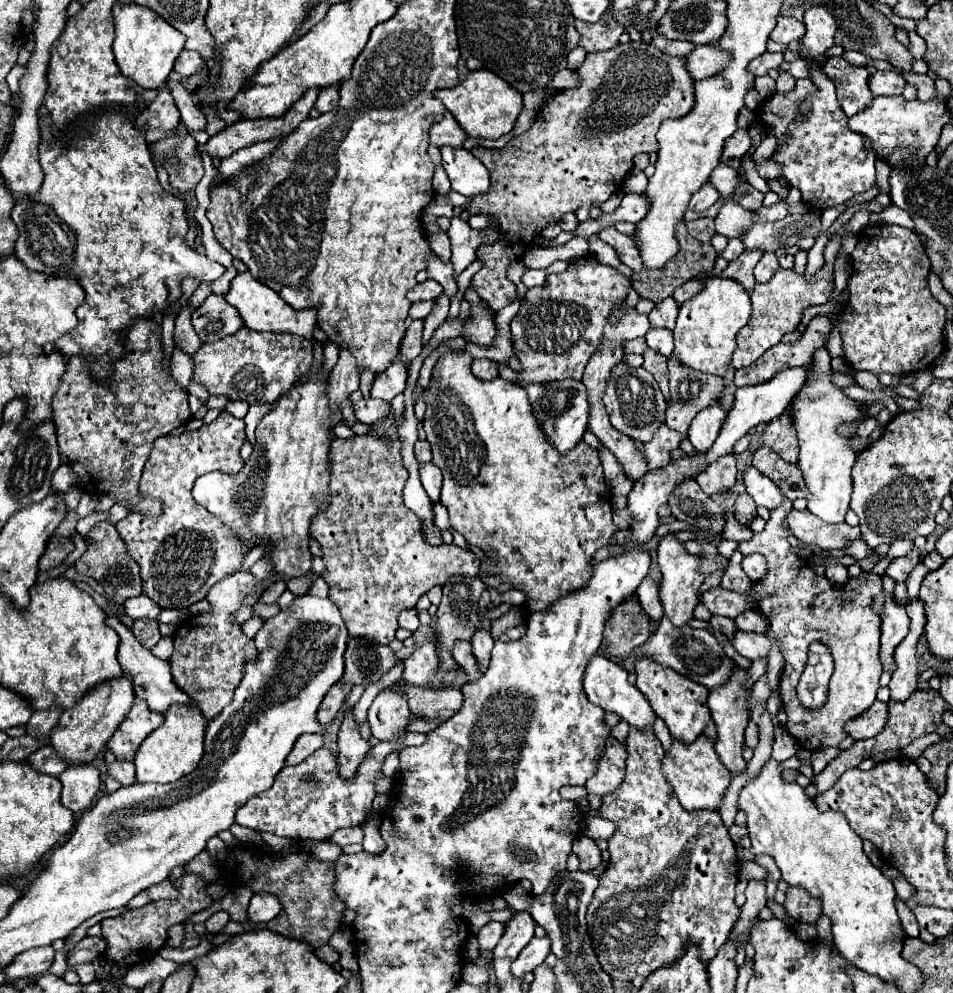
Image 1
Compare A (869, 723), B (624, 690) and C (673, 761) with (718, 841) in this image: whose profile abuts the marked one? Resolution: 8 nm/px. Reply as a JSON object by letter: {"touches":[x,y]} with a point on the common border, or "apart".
{"A":"apart","B":{"touches":[640,728]},"C":{"touches":[674,792]}}

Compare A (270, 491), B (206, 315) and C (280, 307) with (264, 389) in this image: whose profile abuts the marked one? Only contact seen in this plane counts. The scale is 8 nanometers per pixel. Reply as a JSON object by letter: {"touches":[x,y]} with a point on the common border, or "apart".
{"A":{"touches":[286,392]},"B":{"touches":[224,336]},"C":{"touches":[277,332]}}

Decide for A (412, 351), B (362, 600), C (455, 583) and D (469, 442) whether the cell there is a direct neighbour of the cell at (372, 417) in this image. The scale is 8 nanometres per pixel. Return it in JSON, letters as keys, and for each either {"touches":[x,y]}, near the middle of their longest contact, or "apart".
{"A":"apart","B":{"touches":[381,419]},"C":"apart","D":"apart"}

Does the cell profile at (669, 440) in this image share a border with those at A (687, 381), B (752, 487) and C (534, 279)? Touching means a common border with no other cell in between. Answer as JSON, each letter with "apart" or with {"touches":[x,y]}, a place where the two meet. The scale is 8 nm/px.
{"A":{"touches":[674,429]},"B":"apart","C":"apart"}

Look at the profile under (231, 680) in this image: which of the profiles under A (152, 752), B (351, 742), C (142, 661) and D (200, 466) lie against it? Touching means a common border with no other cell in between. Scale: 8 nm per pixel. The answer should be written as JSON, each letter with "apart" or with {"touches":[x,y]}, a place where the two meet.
{"A":{"touches":[201,712]},"B":"apart","C":{"touches":[178,685]},"D":{"touches":[219,581]}}

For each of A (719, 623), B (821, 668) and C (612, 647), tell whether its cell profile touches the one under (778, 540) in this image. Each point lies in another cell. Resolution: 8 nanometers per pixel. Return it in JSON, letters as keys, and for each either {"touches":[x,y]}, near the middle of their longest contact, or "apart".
{"A":{"touches":[724,617]},"B":{"touches":[804,668]},"C":"apart"}

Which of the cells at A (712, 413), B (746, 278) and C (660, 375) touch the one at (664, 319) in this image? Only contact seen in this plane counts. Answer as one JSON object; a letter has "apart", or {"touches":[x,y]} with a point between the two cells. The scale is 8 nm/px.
{"A":"apart","B":"apart","C":"apart"}

